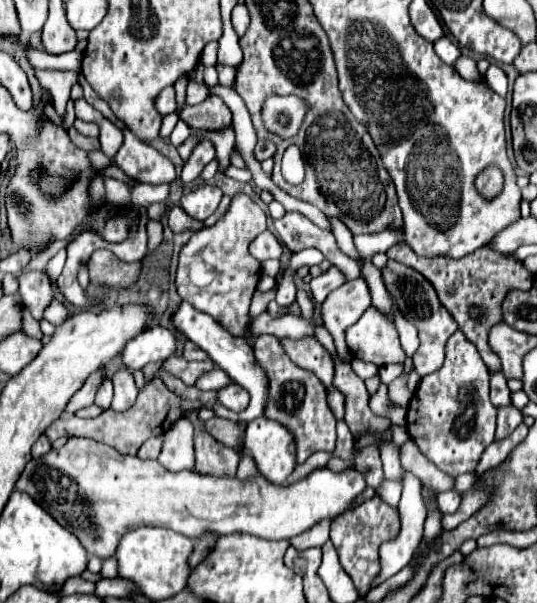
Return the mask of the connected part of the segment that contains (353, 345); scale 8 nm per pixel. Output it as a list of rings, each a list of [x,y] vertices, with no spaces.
[[[369,307],[363,319],[347,329],[347,347],[355,357],[371,361],[377,367],[405,361],[395,325],[387,323],[383,313],[375,311],[375,307]]]

